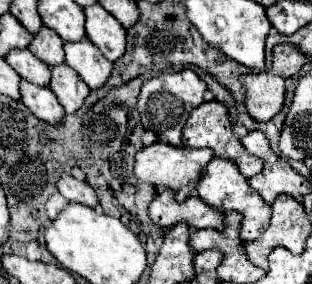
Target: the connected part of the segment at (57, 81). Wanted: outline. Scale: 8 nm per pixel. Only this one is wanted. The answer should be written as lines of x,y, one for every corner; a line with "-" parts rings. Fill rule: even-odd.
67,64
51,66
49,88
57,96
57,100
65,108
65,112
75,112
83,104
83,100
87,98
87,94
89,94
87,84

